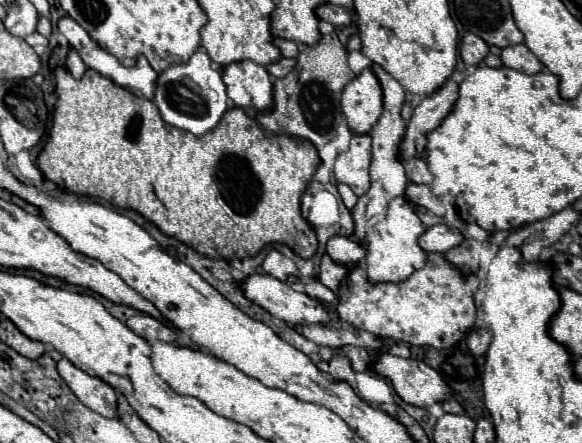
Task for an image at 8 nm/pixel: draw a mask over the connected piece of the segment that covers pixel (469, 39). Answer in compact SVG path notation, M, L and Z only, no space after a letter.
M466 32L462 42L460 42L460 50L458 52L460 52L460 58L464 60L464 64L476 66L488 54L488 44L482 38L478 38L476 34Z

